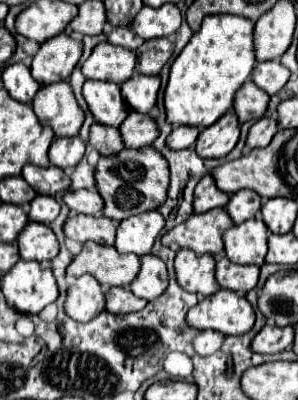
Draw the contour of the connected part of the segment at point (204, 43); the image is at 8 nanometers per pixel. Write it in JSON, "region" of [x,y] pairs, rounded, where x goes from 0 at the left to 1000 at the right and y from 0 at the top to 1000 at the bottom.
{"region":[[[691,40],[678,70],[638,95],[638,105],[577,155],[550,230],[557,290],[570,310],[691,320],[779,270],[792,225],[826,205],[859,160],[846,80],[852,55],[826,50],[819,40]]]}

